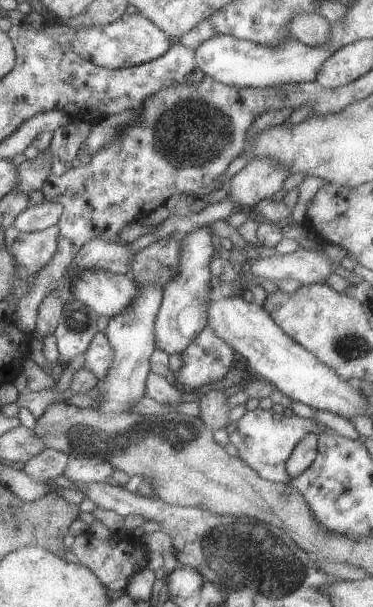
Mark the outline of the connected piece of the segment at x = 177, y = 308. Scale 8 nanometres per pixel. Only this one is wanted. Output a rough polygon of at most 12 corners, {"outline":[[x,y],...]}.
{"outline":[[230,220],[184,237],[183,273],[166,287],[158,348],[184,354],[209,327],[211,264]]}

